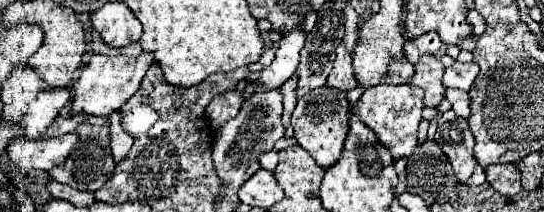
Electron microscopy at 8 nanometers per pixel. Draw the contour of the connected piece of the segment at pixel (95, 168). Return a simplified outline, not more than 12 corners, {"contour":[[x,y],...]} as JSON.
{"contour":[[90,115],[54,181],[94,193],[114,173],[108,119]]}

